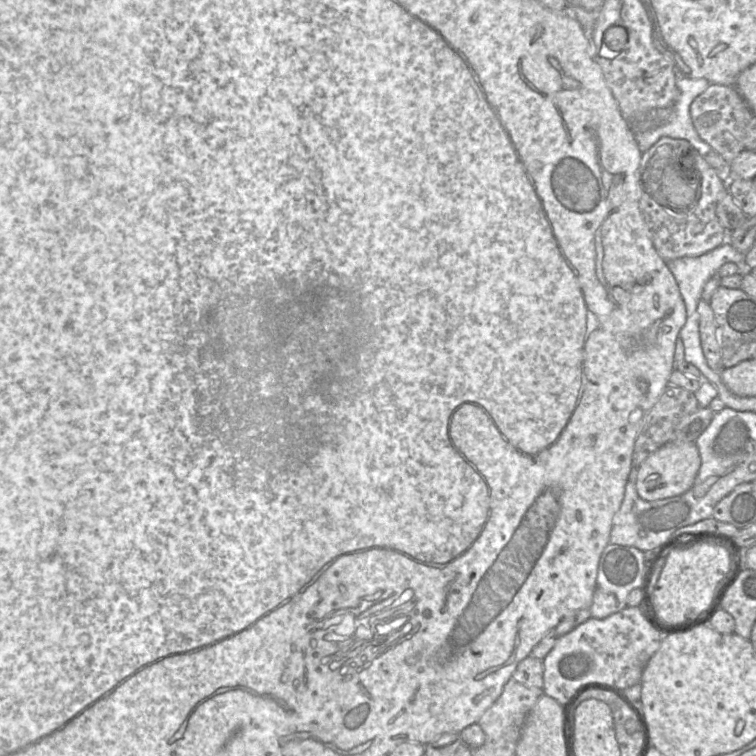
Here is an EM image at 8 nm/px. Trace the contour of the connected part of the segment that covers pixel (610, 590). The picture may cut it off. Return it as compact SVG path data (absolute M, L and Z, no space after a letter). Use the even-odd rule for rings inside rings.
M608 543L601 553L598 563L596 587L589 607L591 617L606 618L627 606L627 596L631 590L647 586L644 551L633 547Z

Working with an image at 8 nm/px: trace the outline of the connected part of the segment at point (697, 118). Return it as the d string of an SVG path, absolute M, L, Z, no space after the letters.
M711 84L690 106L692 123L699 137L730 163L745 149L746 128L754 115L744 98L733 86Z

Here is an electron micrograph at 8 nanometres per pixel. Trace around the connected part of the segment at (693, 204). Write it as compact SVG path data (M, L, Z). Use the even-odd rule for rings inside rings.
M662 137L650 149L643 152L639 166L639 186L640 186L639 209L642 218L644 219L644 222L646 224L646 227L650 233L655 249L665 261L671 261L682 257L700 256L721 246L724 242L727 241L728 231L726 231L720 224L716 214L716 208L719 201L728 192L729 180L730 180L730 176L726 175L726 169L725 171L717 171L716 169L711 167L709 163L704 159L704 157L701 156L700 153L696 149L694 149L692 145L685 139ZM671 206L681 206L680 213L675 213L674 211L670 210Z

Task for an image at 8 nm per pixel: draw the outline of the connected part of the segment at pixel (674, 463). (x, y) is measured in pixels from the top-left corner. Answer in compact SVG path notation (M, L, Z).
M667 442L650 454L638 468L636 490L646 501L685 493L694 483L701 459L695 442Z

